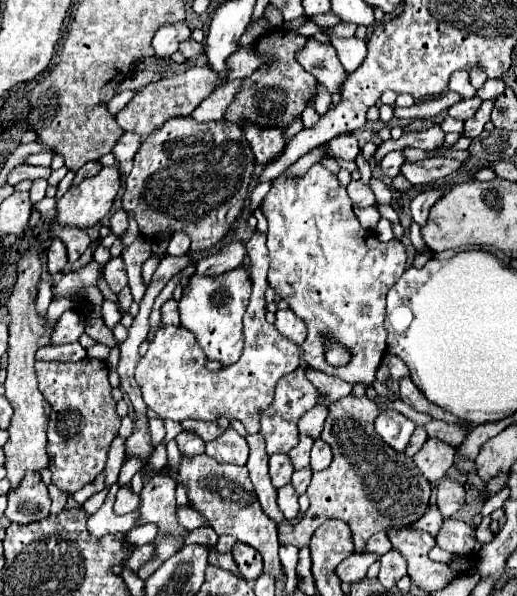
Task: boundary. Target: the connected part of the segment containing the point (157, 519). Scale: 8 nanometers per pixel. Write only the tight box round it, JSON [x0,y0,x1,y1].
[138,473,188,579]

